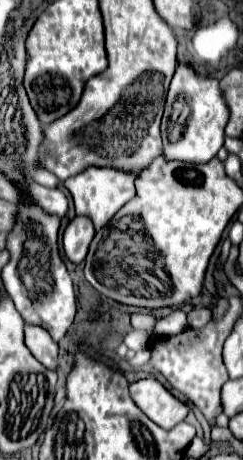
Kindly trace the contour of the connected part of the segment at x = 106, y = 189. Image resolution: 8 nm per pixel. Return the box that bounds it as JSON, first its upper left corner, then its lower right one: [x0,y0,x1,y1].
[63,167,135,231]

